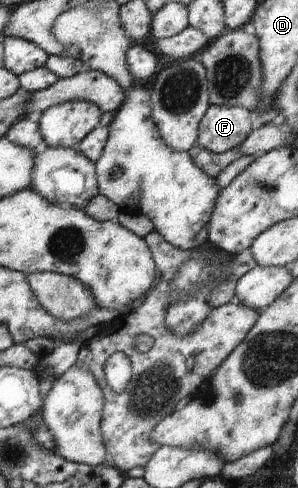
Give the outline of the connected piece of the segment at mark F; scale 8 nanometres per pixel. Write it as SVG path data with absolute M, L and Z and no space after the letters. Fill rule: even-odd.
M210 105L200 121L197 144L215 153L239 148L253 130L251 114L242 107Z

